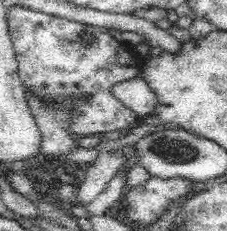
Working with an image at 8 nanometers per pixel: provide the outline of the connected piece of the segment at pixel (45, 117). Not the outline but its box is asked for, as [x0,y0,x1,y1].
[25,90,83,157]

